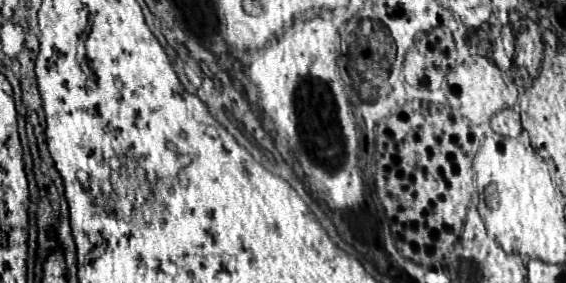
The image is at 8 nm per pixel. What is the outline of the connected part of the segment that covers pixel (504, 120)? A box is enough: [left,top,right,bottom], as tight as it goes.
[491,109,521,137]

